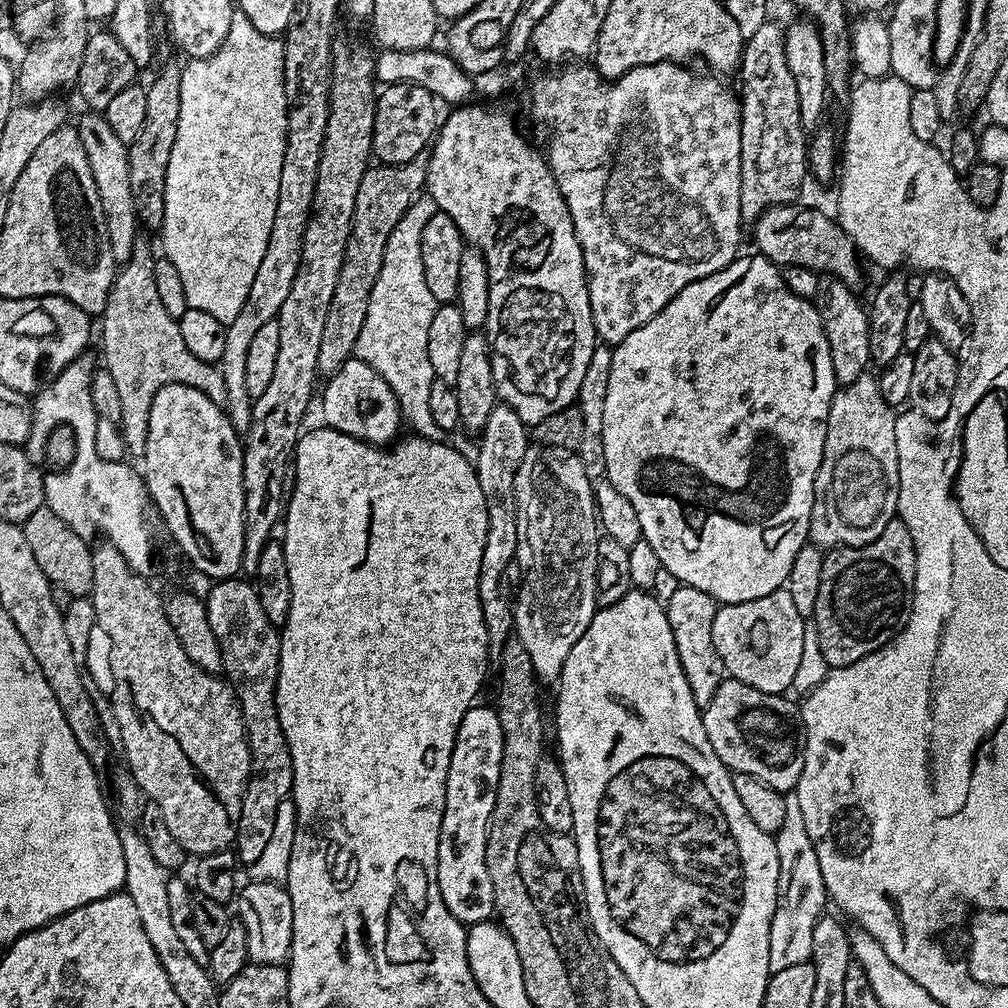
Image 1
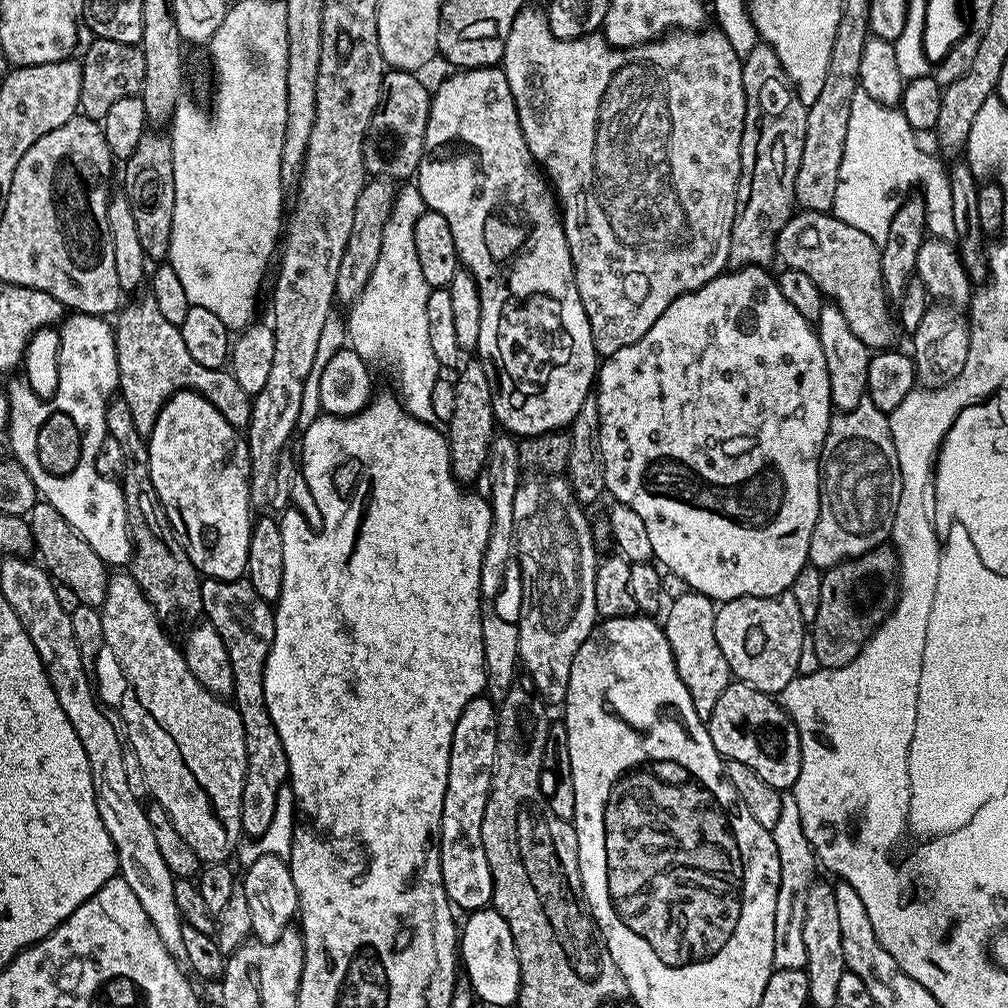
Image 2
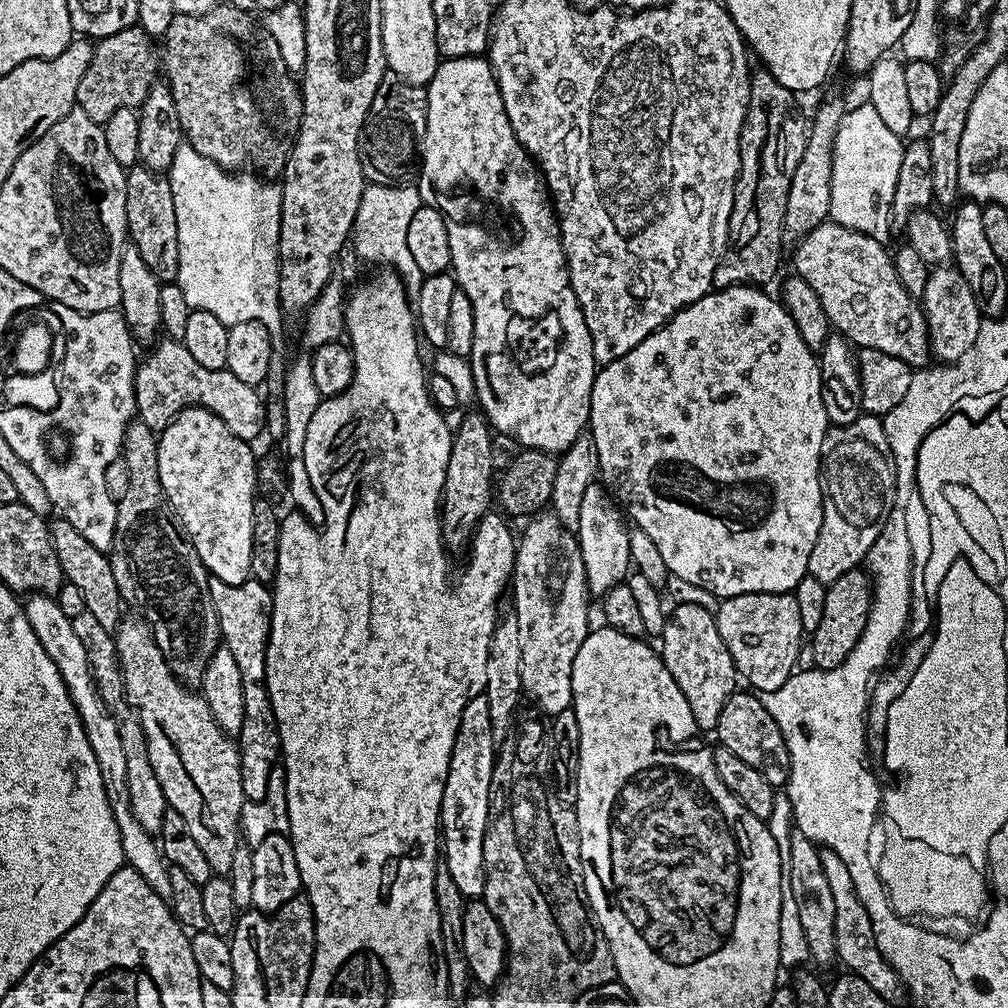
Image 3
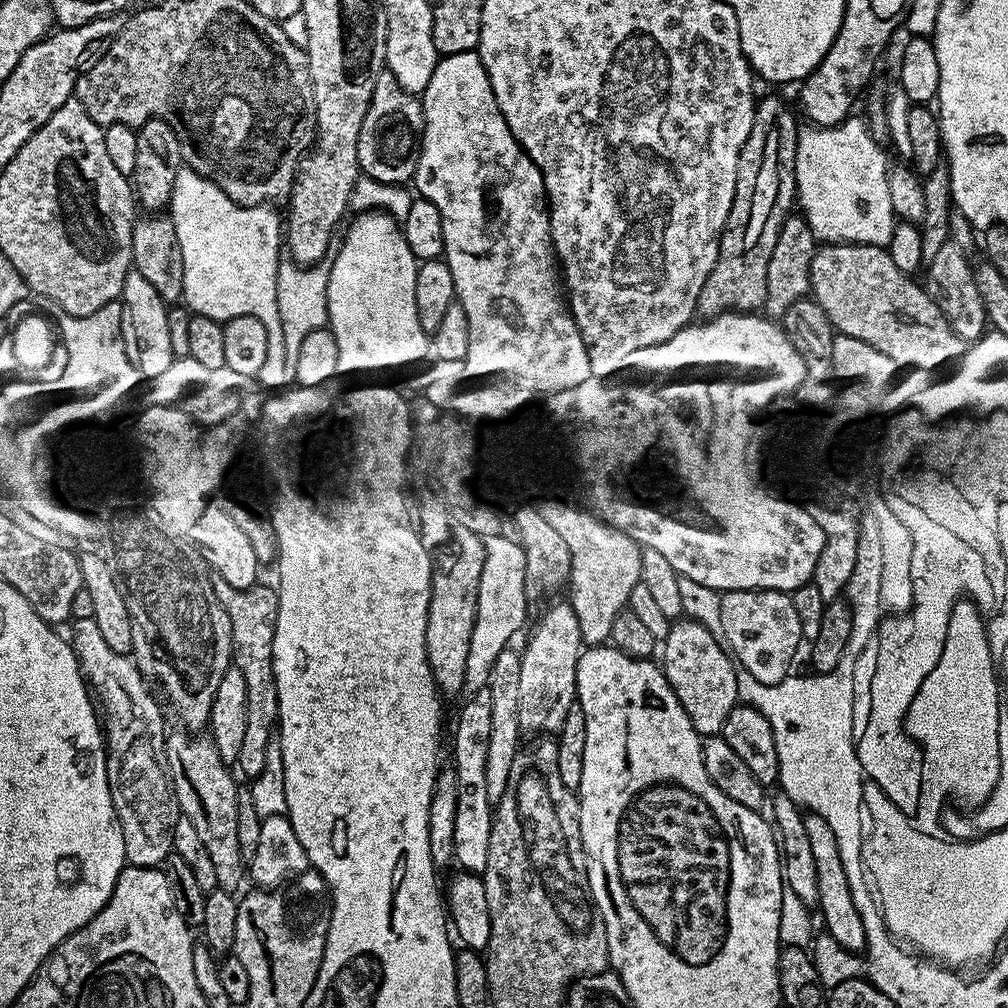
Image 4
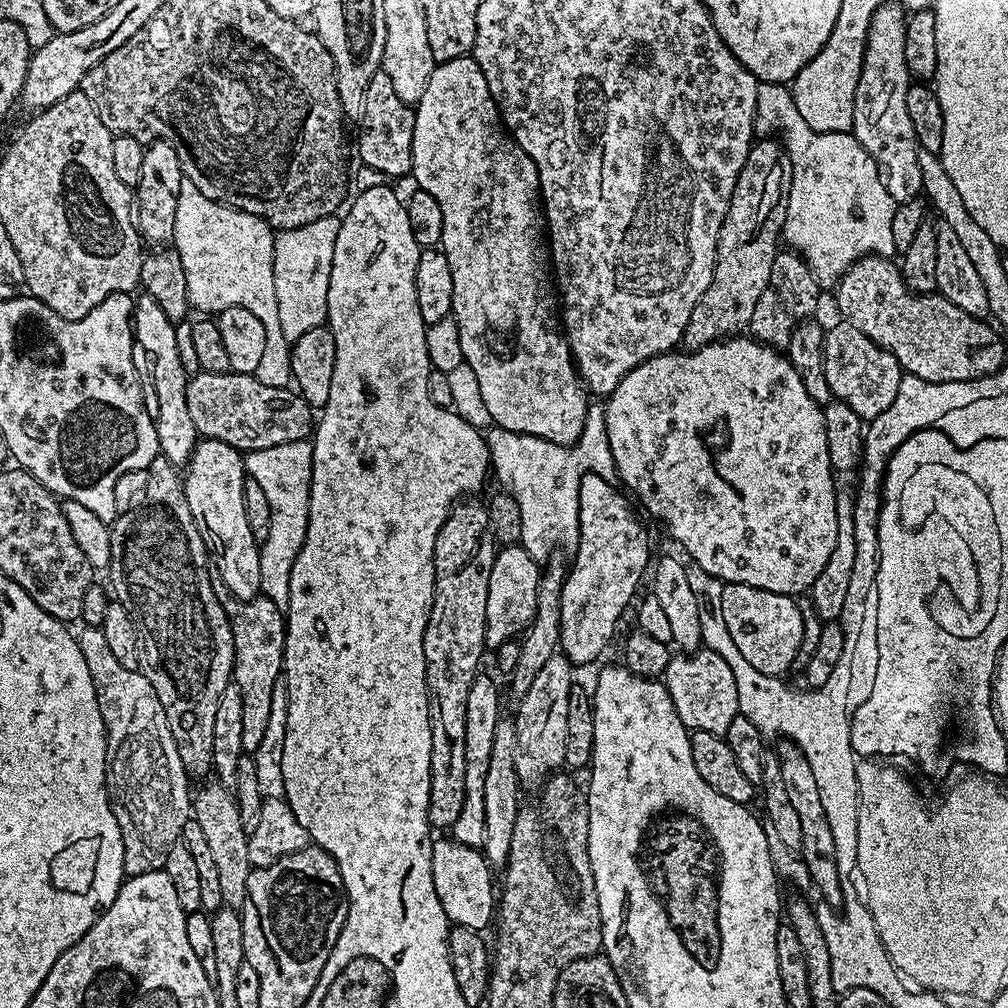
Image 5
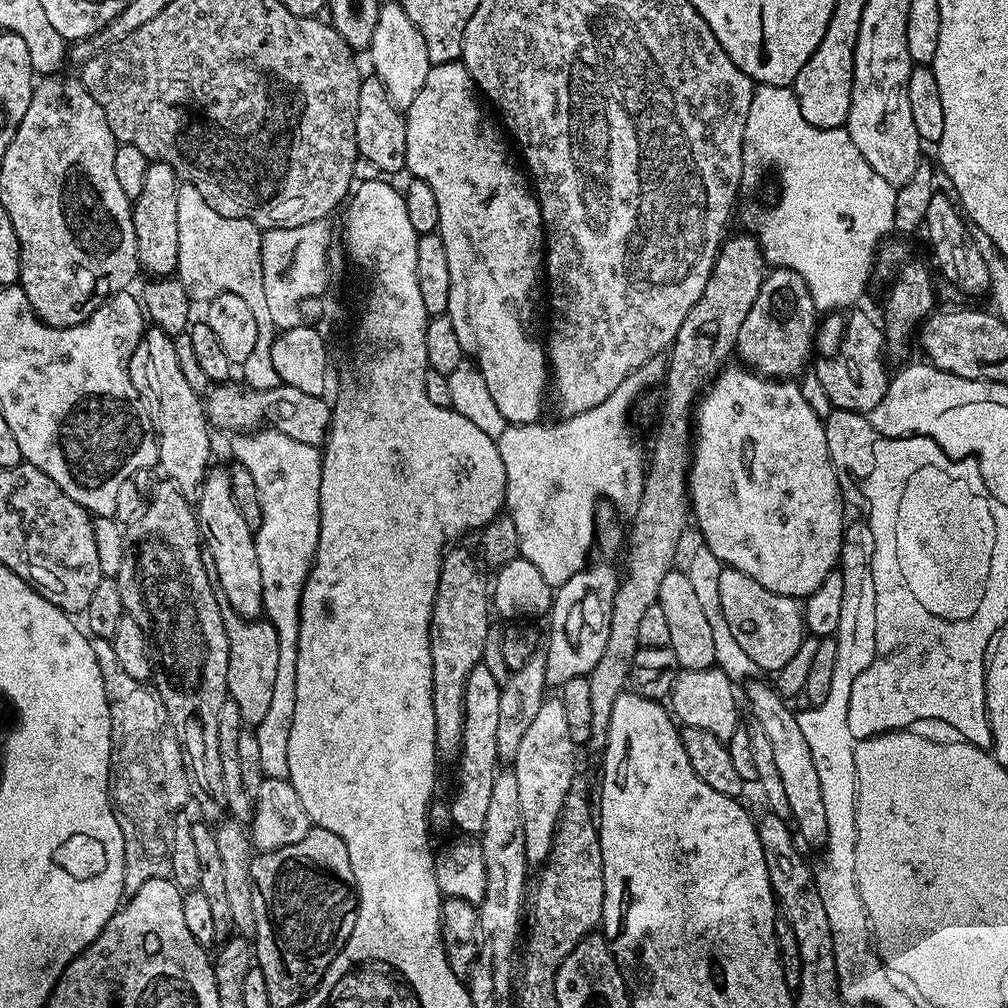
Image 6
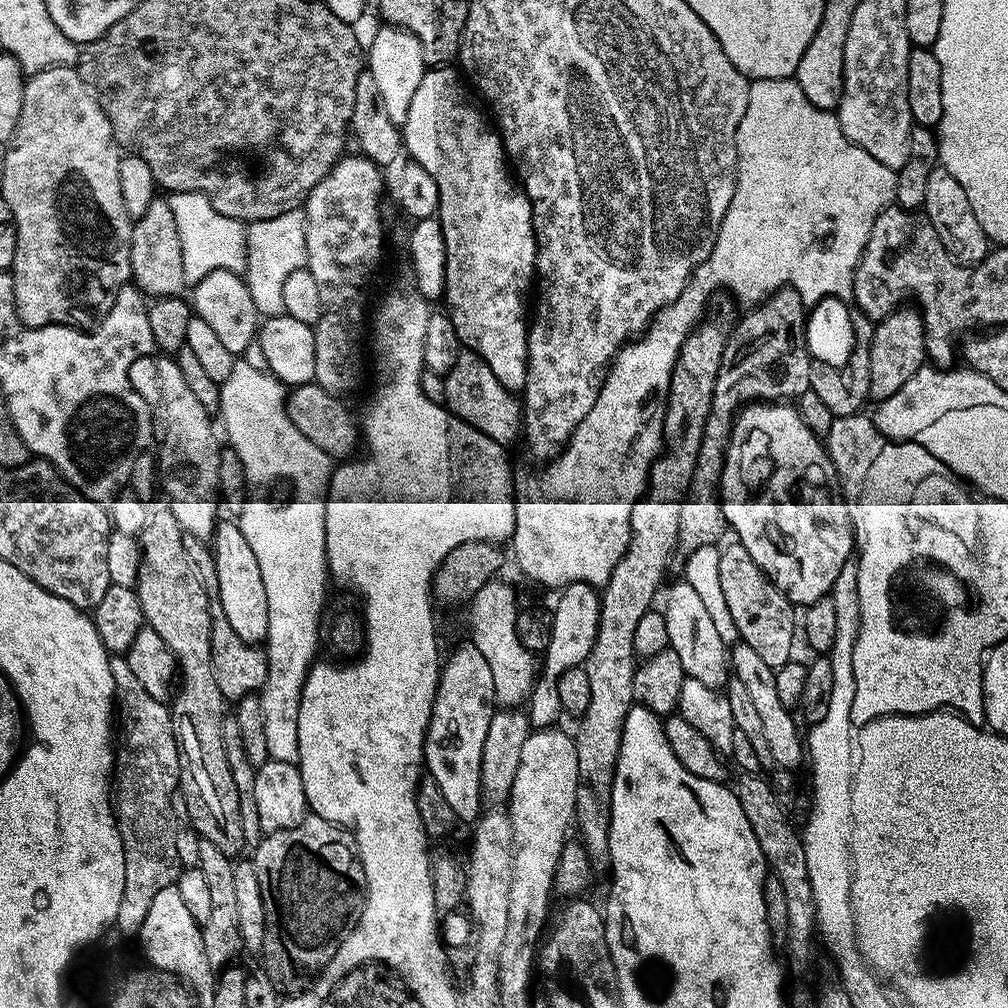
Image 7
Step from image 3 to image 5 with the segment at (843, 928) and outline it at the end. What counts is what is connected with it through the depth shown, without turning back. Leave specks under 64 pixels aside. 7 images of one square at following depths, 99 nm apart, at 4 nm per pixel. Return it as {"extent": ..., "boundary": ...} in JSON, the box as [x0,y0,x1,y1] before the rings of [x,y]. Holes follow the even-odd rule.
{"extent":[774,742,844,910],"boundary":[[[780,742],[784,744],[780,744],[778,746],[775,745],[774,751],[776,753],[776,757],[780,759],[780,765],[782,766],[782,778],[786,781],[786,794],[790,797],[791,804],[794,805],[794,810],[798,814],[798,823],[802,826],[802,846],[798,849],[798,856],[801,856],[804,859],[804,868],[808,871],[808,876],[812,879],[812,884],[814,887],[820,891],[820,896],[822,899],[828,903],[827,907],[832,910],[840,910],[844,907],[844,895],[842,894],[842,878],[838,874],[838,850],[834,846],[834,834],[832,832],[832,827],[830,826],[830,818],[826,818],[826,809],[822,806],[822,794],[818,794],[818,782],[814,779],[814,770],[810,770],[810,762],[806,762],[806,754],[802,751],[802,749],[791,742]]]}

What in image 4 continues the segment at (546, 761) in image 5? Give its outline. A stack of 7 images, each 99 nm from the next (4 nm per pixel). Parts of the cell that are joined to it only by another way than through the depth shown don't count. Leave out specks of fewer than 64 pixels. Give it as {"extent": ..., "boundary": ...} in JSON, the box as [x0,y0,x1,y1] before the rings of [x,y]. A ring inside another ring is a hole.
{"extent":[519,604,582,734],"boundary":[[[552,604],[548,613],[532,628],[528,645],[522,648],[522,678],[519,697],[520,726],[525,733],[556,734],[576,698],[576,671],[582,651],[578,618],[571,604]]]}

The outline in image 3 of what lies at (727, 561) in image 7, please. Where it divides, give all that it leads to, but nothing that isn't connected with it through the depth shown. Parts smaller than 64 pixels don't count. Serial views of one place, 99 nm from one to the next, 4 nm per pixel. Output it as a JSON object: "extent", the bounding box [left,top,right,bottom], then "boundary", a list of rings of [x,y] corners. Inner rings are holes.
{"extent":[715,592,805,693],"boundary":[[[751,592],[719,601],[715,609],[718,634],[736,663],[737,673],[753,684],[757,693],[778,690],[796,668],[800,645],[805,639],[798,604],[792,592]]]}

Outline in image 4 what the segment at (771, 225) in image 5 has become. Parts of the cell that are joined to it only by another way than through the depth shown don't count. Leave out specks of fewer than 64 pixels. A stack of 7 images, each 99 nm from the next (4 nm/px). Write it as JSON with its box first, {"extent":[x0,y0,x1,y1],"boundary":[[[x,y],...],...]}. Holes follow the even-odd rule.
{"extent":[696,96,796,318],"boundary":[[[776,96],[757,103],[750,134],[736,163],[736,189],[731,189],[728,217],[720,233],[718,258],[702,282],[696,316],[711,318],[723,312],[755,313],[766,302],[766,269],[782,222],[794,208],[796,194],[796,116]]]}

